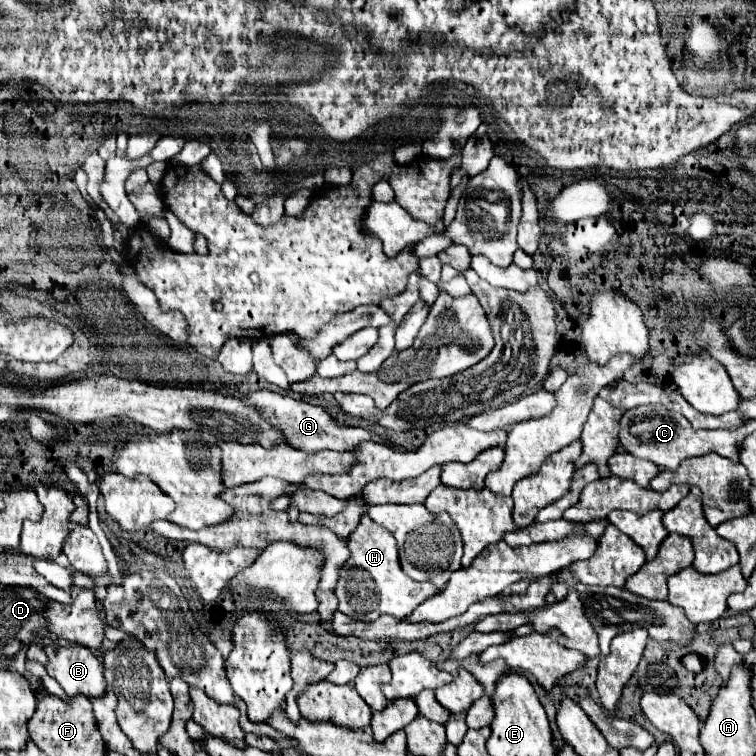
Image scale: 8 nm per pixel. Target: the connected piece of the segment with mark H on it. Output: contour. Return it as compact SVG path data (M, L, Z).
M365 513L357 529L349 535L347 547L351 557L339 569L339 581L333 591L339 599L338 610L347 616L353 613L353 609L357 609L357 619L363 621L373 621L385 613L395 615L397 619L405 619L421 601L439 593L439 589L435 589L431 583L417 583L401 571L393 535L373 523Z

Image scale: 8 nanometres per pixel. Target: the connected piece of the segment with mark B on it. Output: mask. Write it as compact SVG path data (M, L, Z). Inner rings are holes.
M59 643L45 645L49 657L47 673L65 689L69 697L85 695L89 699L99 699L107 691L103 677L103 663L85 649L83 645L61 647Z

